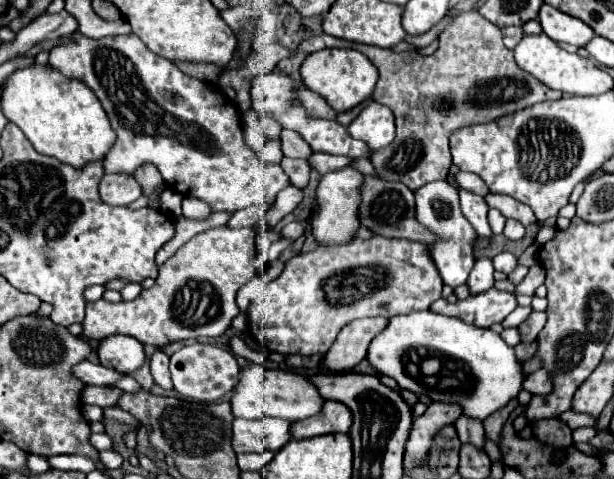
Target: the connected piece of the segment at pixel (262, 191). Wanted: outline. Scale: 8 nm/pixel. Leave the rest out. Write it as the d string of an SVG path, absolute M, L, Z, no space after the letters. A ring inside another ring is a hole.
M75 32L75 36L69 38L71 40L67 44L51 50L49 64L67 78L85 82L107 112L109 122L117 134L117 142L103 162L105 174L133 174L139 166L153 164L171 190L179 192L181 196L193 196L207 202L213 212L231 214L263 202L273 204L275 196L285 186L289 186L287 174L281 166L265 164L245 144L239 114L233 108L231 100L221 90L217 90L217 86L201 80L191 80L189 76L181 74L175 64L171 64L163 56L155 56L135 34L93 40L83 36L81 32Z

